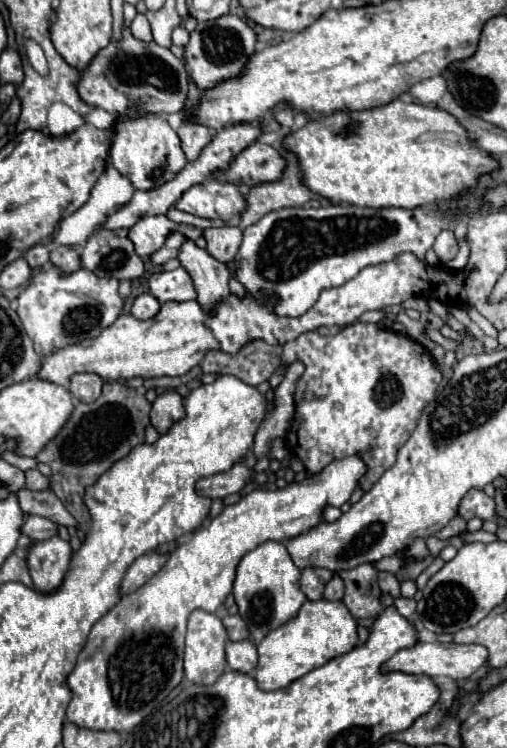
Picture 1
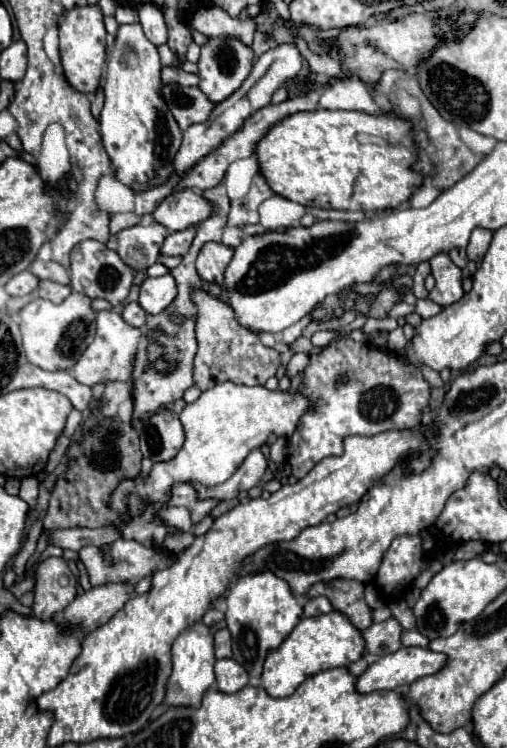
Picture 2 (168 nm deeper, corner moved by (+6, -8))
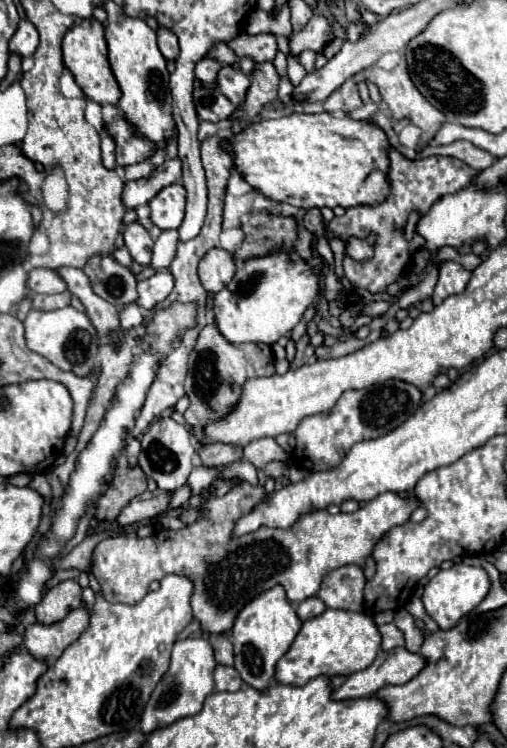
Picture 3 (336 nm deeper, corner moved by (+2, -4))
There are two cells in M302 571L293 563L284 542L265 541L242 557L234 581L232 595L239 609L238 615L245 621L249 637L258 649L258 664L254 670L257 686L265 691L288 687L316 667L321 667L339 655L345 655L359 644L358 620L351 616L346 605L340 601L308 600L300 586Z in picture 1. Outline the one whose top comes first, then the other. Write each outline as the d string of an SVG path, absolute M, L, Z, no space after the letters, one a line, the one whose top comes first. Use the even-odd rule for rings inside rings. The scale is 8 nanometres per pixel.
M265 541L242 557L234 581L232 595L239 609L238 615L245 621L253 645L259 646L273 629L296 617L307 602L300 586L302 571L293 563L284 542Z
M307 600L296 617L273 629L256 646L258 664L254 670L257 686L265 691L288 687L316 667L321 667L339 655L345 655L359 644L358 620L351 616L346 605L340 601Z

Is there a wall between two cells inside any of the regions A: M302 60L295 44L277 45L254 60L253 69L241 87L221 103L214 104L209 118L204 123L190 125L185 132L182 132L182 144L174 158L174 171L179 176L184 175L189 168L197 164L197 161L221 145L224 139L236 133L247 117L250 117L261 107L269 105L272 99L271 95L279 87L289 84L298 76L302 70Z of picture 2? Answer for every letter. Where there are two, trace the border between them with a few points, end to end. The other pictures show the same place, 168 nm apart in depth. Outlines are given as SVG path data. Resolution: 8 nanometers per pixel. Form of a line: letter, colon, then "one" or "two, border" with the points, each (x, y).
A: one

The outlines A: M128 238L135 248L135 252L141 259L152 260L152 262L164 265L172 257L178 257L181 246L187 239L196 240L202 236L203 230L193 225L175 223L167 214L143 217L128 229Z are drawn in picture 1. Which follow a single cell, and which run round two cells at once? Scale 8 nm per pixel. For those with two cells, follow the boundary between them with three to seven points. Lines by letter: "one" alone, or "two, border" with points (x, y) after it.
A: two, border (187, 238), (180, 231), (173, 232), (150, 257)

